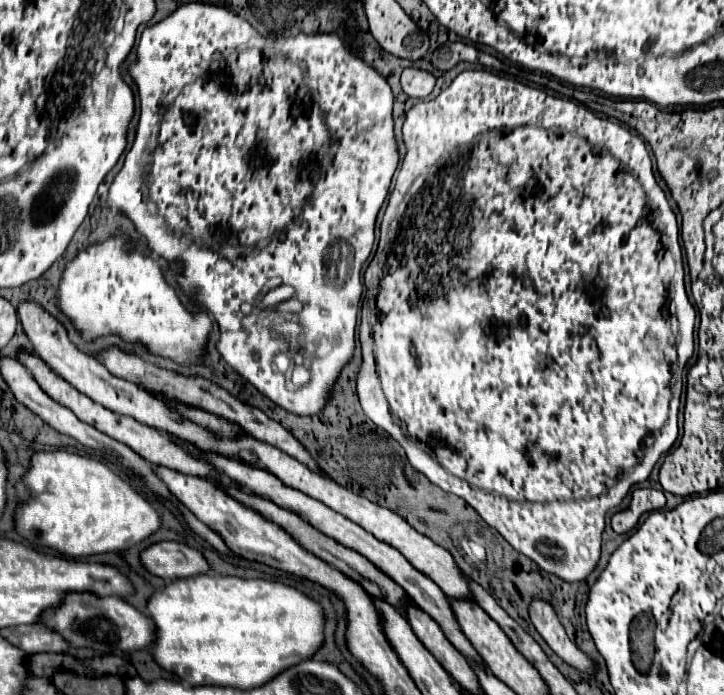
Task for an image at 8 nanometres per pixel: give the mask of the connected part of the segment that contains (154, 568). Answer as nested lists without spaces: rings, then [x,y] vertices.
[[[159,542],[149,546],[141,560],[149,572],[165,580],[189,578],[197,574],[207,574],[211,570],[205,556],[181,542]]]

